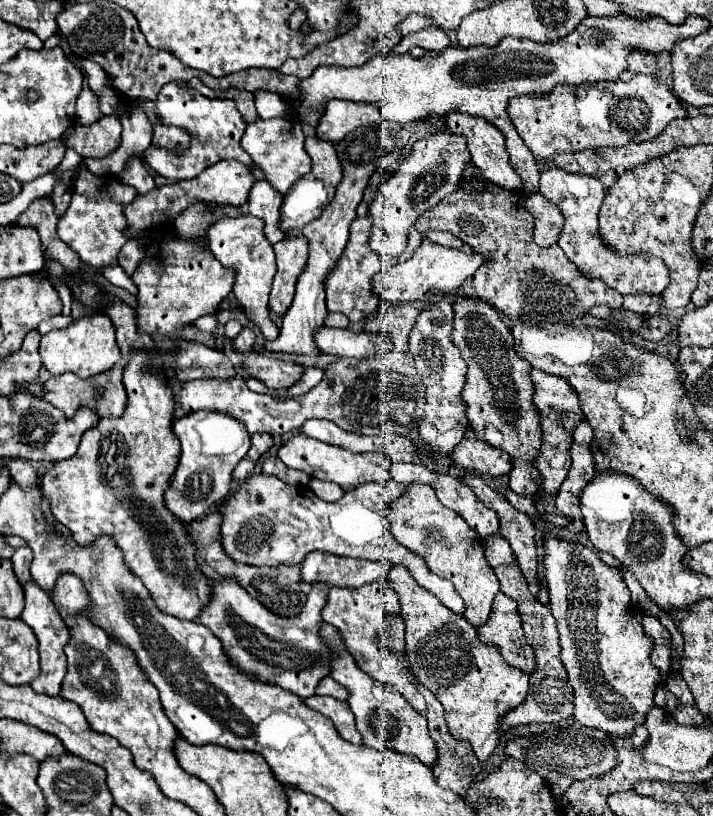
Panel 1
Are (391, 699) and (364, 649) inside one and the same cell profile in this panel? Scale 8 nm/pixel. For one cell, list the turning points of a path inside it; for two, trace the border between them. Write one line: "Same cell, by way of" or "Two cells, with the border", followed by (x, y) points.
Two cells, with the border (333, 626), (342, 633), (346, 648), (352, 653), (356, 664), (364, 672), (374, 676), (382, 684), (389, 684), (396, 688), (414, 710), (425, 715)

